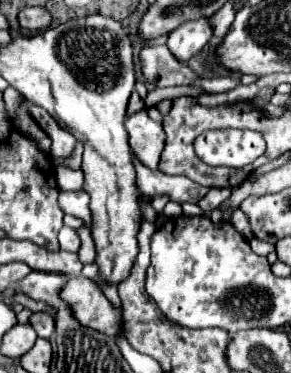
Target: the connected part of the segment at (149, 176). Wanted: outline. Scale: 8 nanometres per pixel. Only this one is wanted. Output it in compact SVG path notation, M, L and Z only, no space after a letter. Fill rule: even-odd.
M134 161L136 167L136 185L142 191L142 195L146 197L154 197L154 195L170 195L174 199L174 195L182 195L194 203L198 203L208 189L190 181L188 177L174 177L174 175L164 175L162 171L152 171L144 165L140 165L138 161Z

